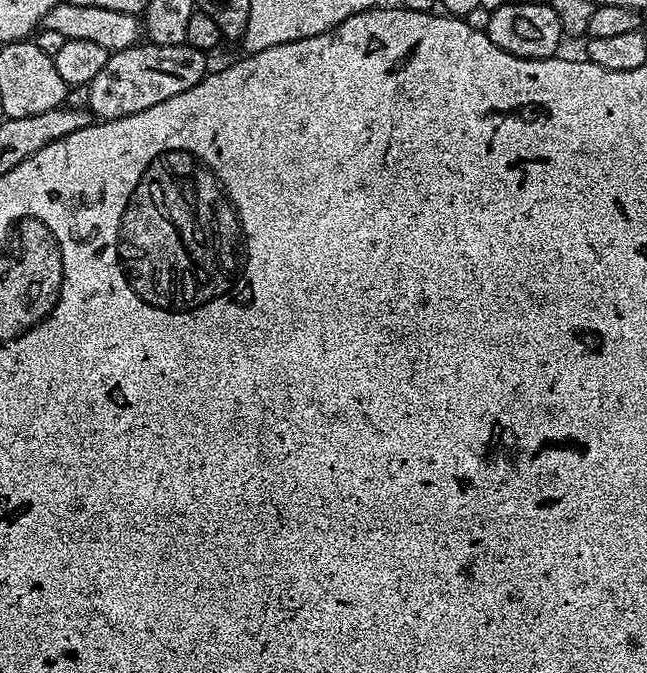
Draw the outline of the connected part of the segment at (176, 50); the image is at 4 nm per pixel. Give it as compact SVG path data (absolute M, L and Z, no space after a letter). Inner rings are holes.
M151 42L131 44L126 50L111 53L106 66L102 66L102 71L89 82L88 108L93 117L101 121L150 110L150 106L158 106L166 102L166 98L174 98L174 94L198 86L210 71L208 59L202 50L188 43L178 46L158 46Z

